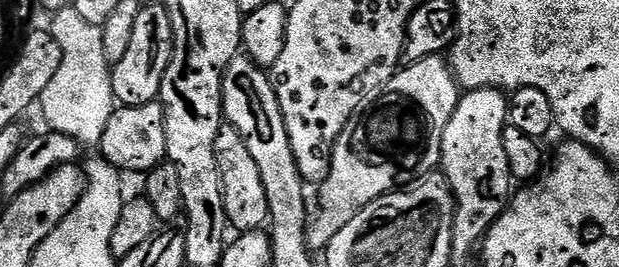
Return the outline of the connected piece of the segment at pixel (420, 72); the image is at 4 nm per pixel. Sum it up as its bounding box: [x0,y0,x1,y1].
[306,55,459,249]

